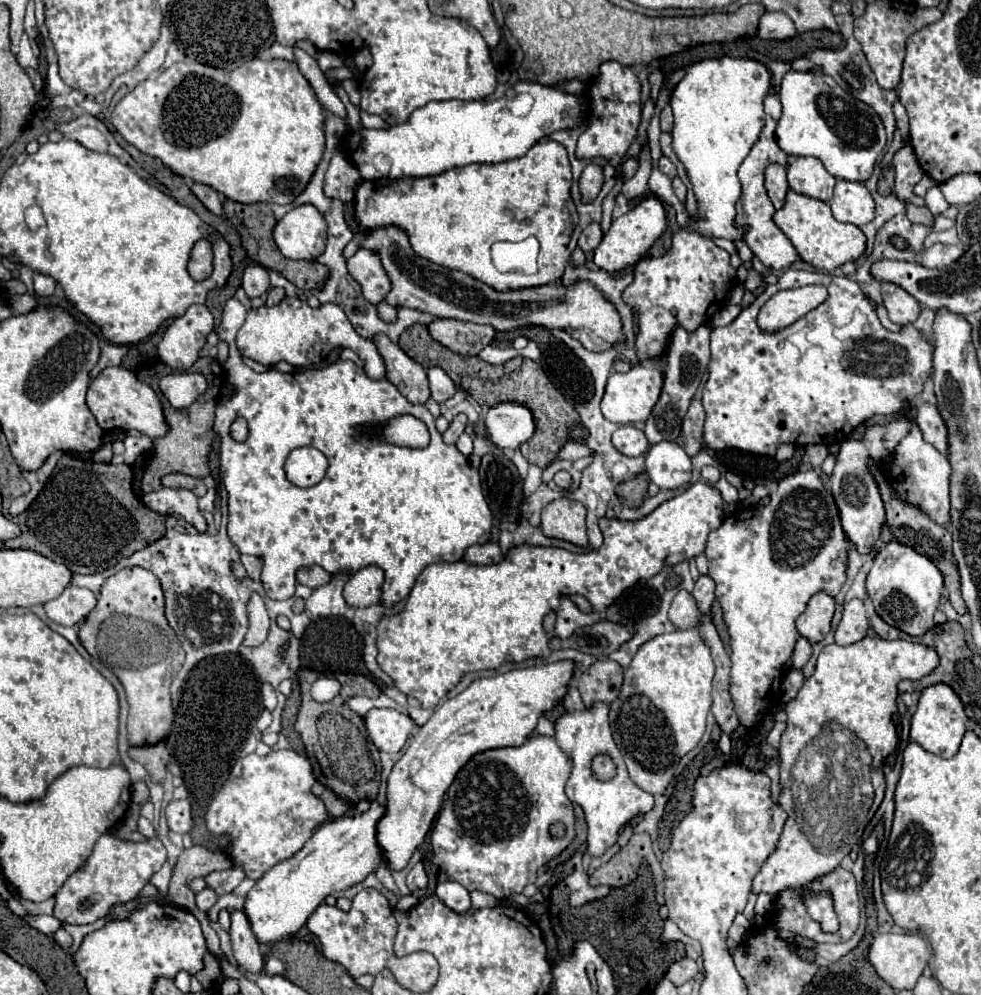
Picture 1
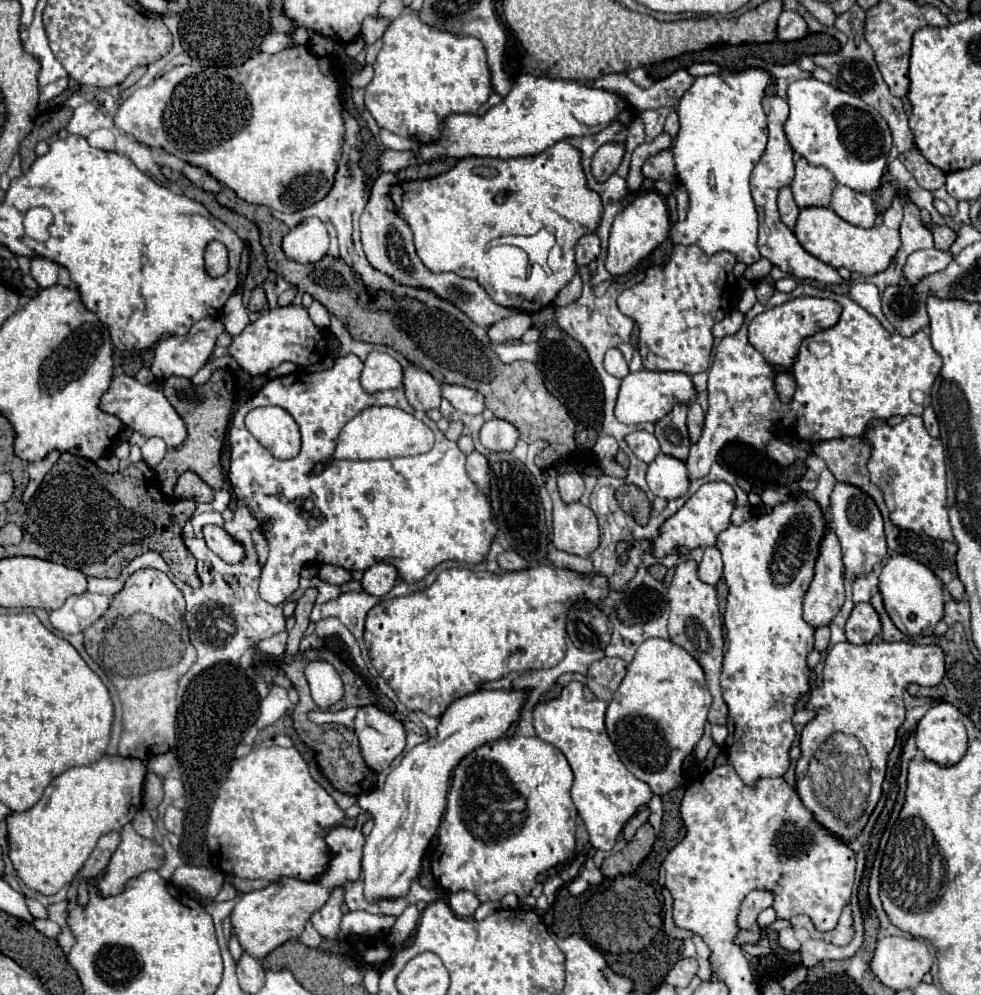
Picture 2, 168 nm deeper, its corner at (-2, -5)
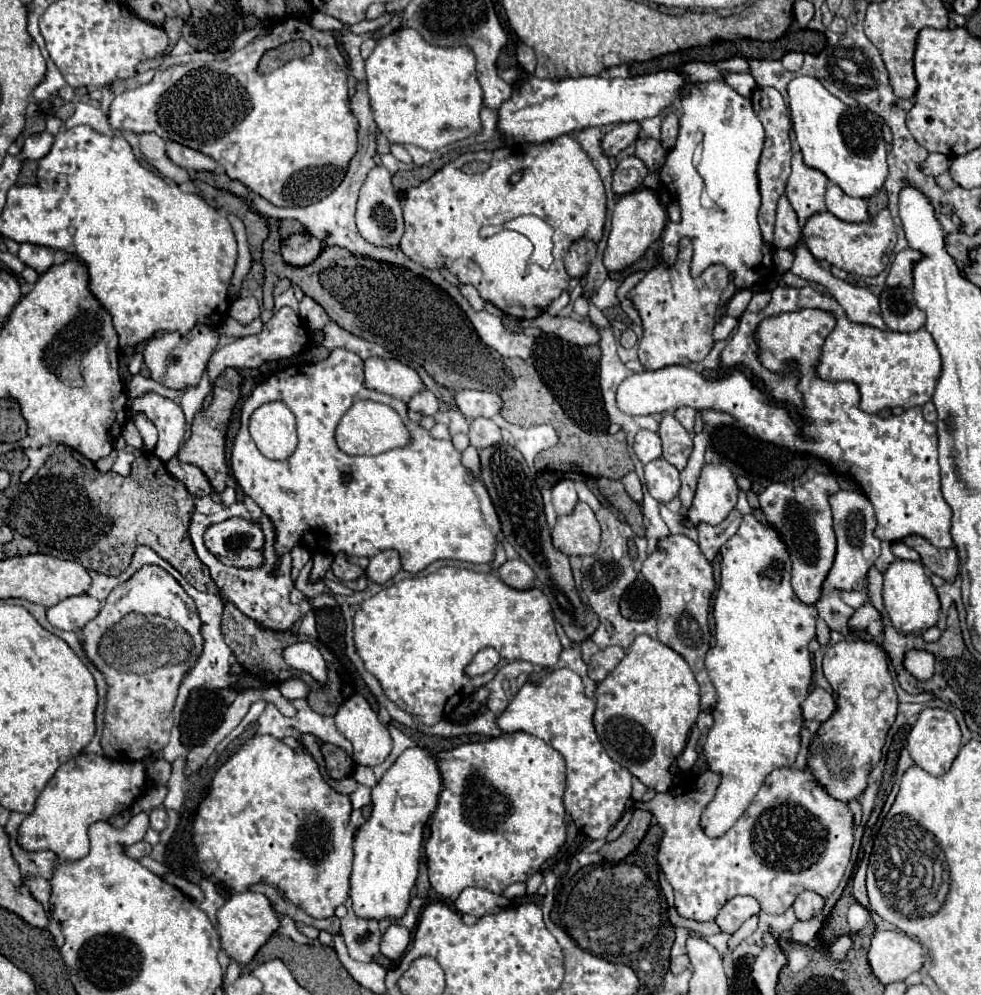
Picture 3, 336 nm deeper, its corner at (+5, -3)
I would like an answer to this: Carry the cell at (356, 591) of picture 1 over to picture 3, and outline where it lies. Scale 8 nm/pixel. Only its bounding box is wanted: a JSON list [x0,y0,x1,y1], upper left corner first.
[365,550,401,584]

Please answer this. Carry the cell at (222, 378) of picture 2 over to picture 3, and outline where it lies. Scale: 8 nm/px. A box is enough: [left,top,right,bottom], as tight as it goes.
[177,368,241,492]

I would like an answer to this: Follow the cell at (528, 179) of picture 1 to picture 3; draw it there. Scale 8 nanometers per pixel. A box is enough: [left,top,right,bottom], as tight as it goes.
[401,134,605,318]

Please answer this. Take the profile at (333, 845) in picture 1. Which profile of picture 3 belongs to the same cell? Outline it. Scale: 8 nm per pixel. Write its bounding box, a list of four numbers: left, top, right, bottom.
[217,894,279,966]

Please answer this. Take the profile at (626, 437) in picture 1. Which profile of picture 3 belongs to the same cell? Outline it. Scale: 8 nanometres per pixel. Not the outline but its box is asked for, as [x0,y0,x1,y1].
[633,430,661,464]

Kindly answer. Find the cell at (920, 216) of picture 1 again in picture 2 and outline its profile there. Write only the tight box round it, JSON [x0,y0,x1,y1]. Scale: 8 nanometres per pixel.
[930,226,956,252]

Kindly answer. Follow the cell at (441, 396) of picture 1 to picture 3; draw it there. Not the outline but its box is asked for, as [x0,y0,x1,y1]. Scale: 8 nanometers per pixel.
[453,390,501,418]

